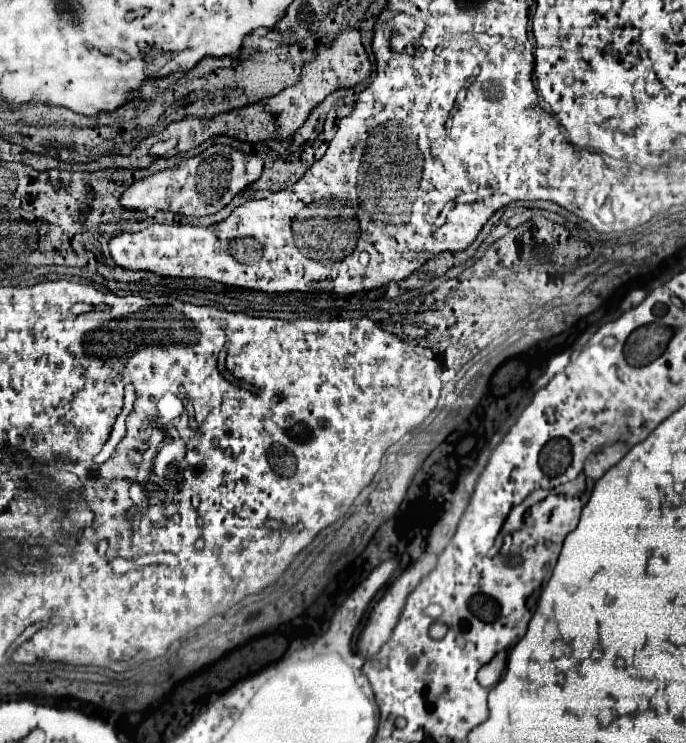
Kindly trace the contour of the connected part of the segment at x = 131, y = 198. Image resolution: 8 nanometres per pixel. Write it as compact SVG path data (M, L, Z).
M212 145L204 153L184 159L172 169L160 171L134 183L120 197L120 205L128 211L148 211L148 207L152 207L158 211L172 211L186 217L214 215L260 177L262 165L262 157L244 155L228 145Z

